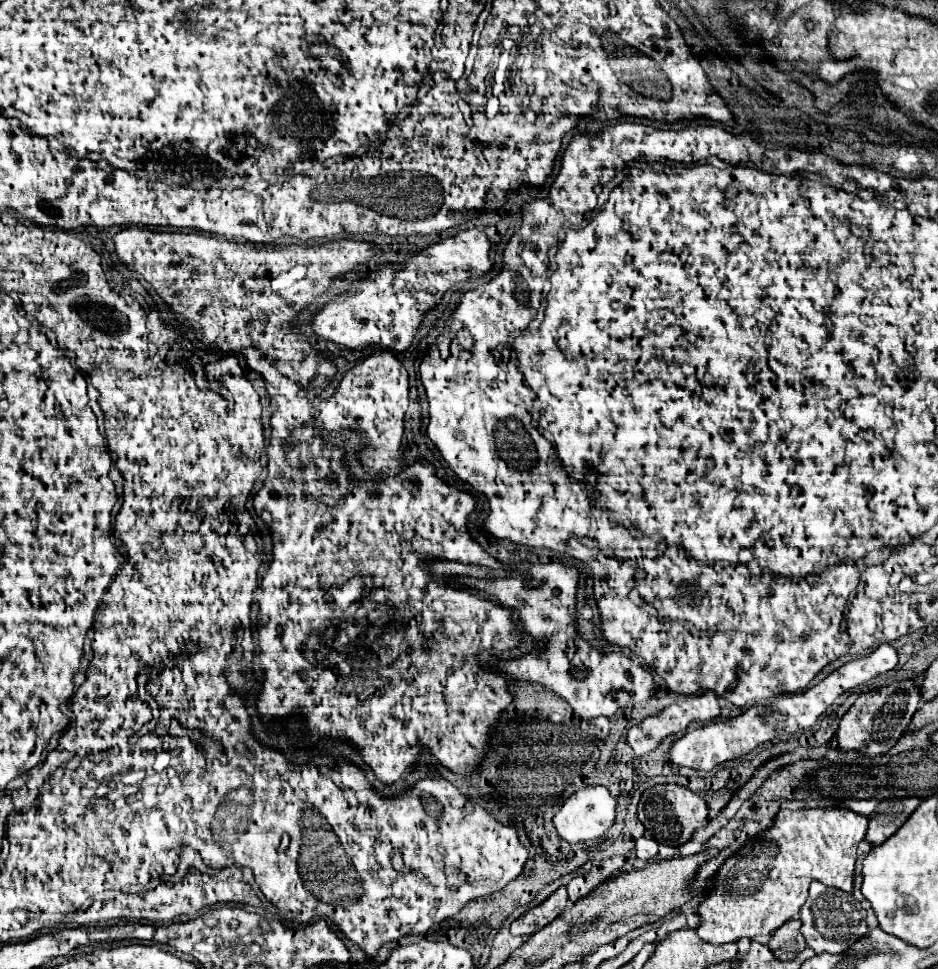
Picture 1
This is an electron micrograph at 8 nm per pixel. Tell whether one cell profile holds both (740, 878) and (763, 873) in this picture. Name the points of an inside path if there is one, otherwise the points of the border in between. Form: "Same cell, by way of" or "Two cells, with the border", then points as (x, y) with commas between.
Same cell, by way of (749, 884)

